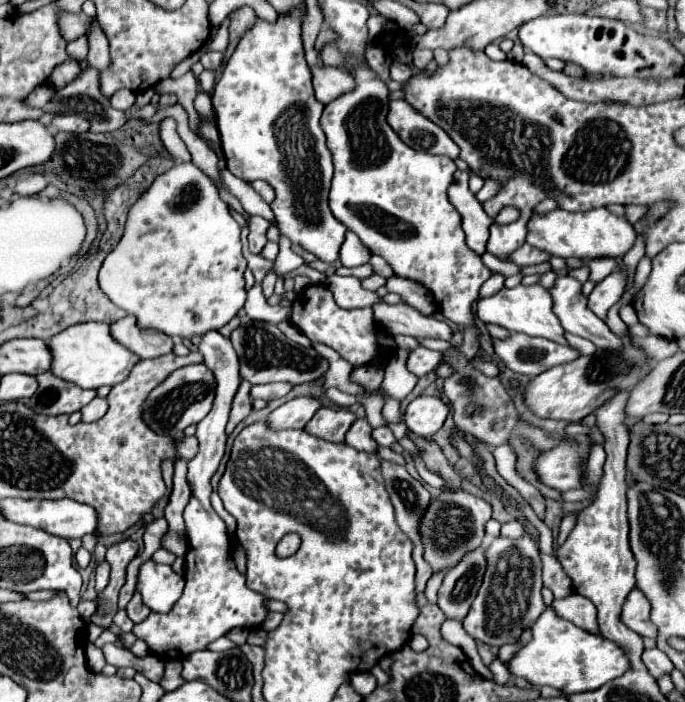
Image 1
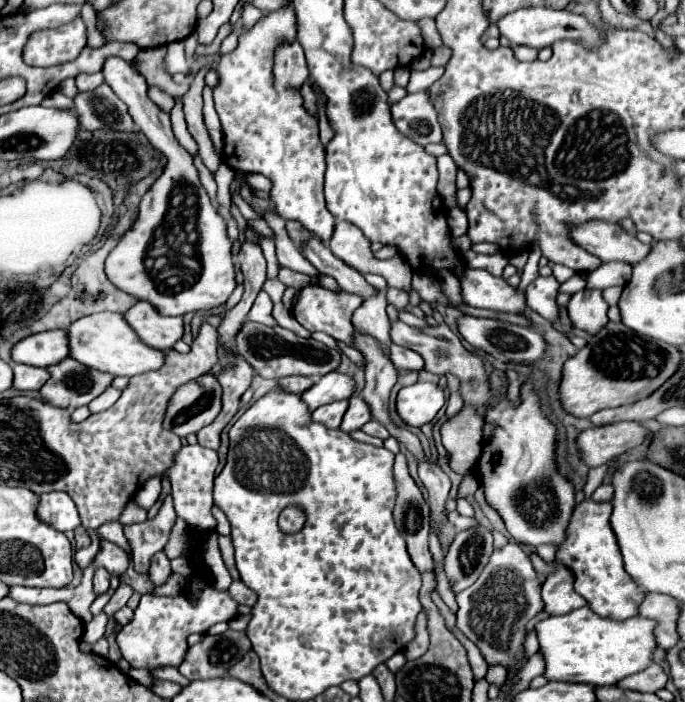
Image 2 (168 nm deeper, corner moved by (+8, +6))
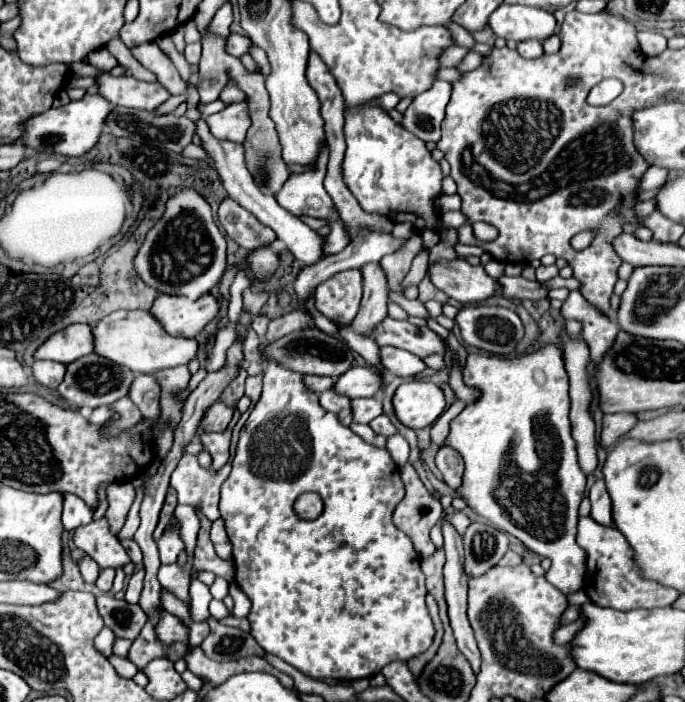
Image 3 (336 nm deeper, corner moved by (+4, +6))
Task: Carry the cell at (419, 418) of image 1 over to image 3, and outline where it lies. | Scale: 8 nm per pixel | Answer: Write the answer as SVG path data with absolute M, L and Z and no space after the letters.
M411 380L403 382L393 396L393 408L399 422L407 428L421 430L431 426L445 410L445 398L441 388L433 382Z

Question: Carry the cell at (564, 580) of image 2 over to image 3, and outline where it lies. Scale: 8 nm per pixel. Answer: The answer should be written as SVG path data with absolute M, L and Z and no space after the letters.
M545 344L545 346L539 348L537 352L531 352L531 354L525 354L525 356L517 356L517 358L497 358L497 356L487 356L487 354L469 354L469 356L467 356L467 362L465 362L465 368L463 368L463 382L465 382L469 388L477 388L477 390L479 390L479 398L477 398L475 402L467 404L467 406L463 408L463 412L451 420L451 424L449 424L449 426L451 426L451 428L449 428L449 436L447 436L447 440L445 440L445 446L457 450L457 452L463 456L463 460L465 460L463 482L461 482L461 486L457 488L457 494L467 500L469 508L473 508L479 516L487 518L495 528L513 534L513 536L519 538L531 552L537 552L539 556L549 558L553 564L551 564L551 570L545 574L545 578L547 578L555 588L559 588L563 594L581 590L581 588L583 588L585 570L587 570L587 564L585 564L587 554L583 552L581 546L577 546L575 534L577 534L577 520L579 520L577 510L579 510L579 504L581 504L583 494L585 494L587 476L579 470L577 452L575 452L575 440L571 438L571 424L569 424L569 382L567 382L567 372L565 372L565 368L563 368L561 350L559 350L555 344Z

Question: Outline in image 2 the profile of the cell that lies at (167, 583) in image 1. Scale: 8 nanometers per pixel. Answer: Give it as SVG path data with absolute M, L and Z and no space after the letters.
M165 552L155 554L155 558L151 560L151 568L149 568L149 580L153 582L153 586L163 586L167 582L167 578L171 576L171 564L169 558L165 556Z

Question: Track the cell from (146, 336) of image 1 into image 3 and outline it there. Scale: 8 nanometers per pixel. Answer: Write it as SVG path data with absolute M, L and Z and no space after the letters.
M161 294L151 312L155 314L155 318L159 318L159 322L163 322L165 330L171 336L185 336L185 338L193 338L197 336L209 322L219 318L219 300L213 294L203 294L197 300L189 300L187 296L169 296L169 294Z

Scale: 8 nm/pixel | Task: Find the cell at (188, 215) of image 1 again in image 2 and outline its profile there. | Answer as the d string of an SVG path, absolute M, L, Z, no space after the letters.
M109 56L109 58L103 62L103 70L101 70L101 72L103 72L103 76L105 76L105 82L113 88L113 92L129 106L129 114L131 114L133 122L141 128L141 132L149 138L149 142L151 142L157 150L161 150L161 152L167 156L167 164L165 164L165 168L163 168L163 174L153 182L153 186L145 192L145 196L143 196L141 202L139 202L137 220L135 220L133 226L121 236L121 240L119 240L117 246L109 252L109 256L107 256L107 260L105 260L105 274L107 274L109 282L111 282L113 286L117 286L119 290L127 292L129 296L133 296L133 298L137 298L137 300L149 302L149 304L151 304L159 314L163 314L163 316L185 316L185 314L189 314L189 312L213 310L213 308L225 304L227 298L233 294L233 290L235 290L235 286L237 286L237 282L235 282L235 268L233 268L233 256L231 256L231 240L229 240L229 236L227 236L227 224L225 224L225 220L219 216L217 208L211 204L211 200L209 200L209 196L207 196L207 190L203 188L203 184L201 184L201 180L199 180L199 172L197 172L197 168L195 168L195 164L193 164L191 154L189 154L183 146L179 146L179 142L177 142L177 138L175 138L175 134L173 134L173 130L171 130L169 114L161 112L161 110L149 100L147 88L145 88L145 78L143 78L141 74L137 74L125 60L121 60L121 58L117 58L117 56Z

